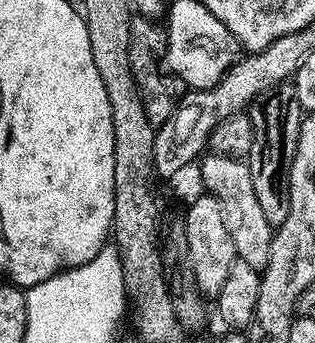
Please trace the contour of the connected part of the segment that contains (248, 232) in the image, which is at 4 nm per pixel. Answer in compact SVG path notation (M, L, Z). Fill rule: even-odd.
M215 153L205 154L201 163L200 173L207 188L205 190L221 203L224 225L232 236L235 256L253 269L265 269L270 262L274 227L268 223L260 203L257 202L249 164L239 158Z

